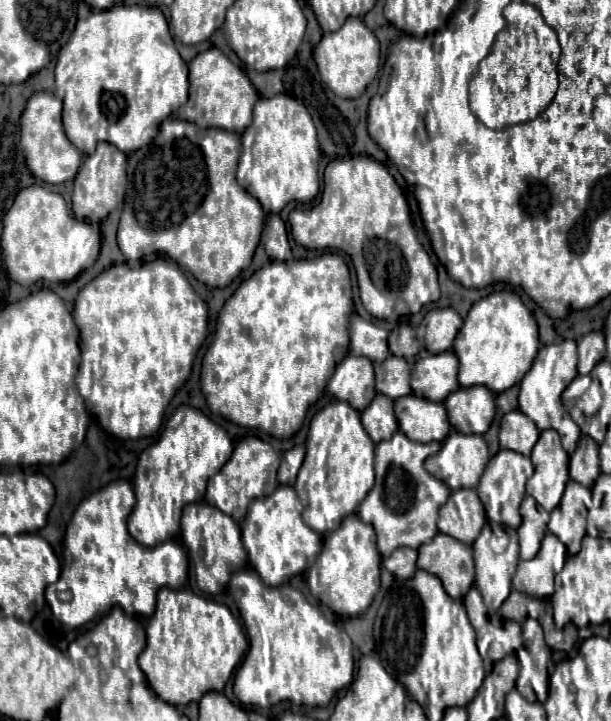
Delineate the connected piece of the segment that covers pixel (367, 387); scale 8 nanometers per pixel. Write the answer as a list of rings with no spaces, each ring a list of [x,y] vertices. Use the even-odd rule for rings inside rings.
[[[348,354],[328,380],[328,392],[362,412],[376,396],[374,368],[370,360]]]

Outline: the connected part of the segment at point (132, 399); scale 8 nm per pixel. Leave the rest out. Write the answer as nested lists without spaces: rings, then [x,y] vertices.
[[[156,258],[138,270],[114,264],[88,282],[76,296],[74,322],[80,328],[82,350],[76,386],[88,390],[84,396],[88,412],[98,418],[104,430],[122,440],[152,436],[160,428],[164,408],[188,380],[194,356],[208,335],[208,308],[178,268],[168,258]]]

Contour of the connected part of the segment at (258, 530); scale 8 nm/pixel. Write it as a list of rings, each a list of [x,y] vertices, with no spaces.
[[[278,486],[276,492],[272,492],[270,496],[254,500],[244,522],[240,524],[242,544],[248,552],[250,564],[268,586],[280,586],[288,578],[304,572],[308,566],[314,564],[322,548],[322,536],[308,528],[302,522],[300,514],[302,504],[296,496],[296,490],[292,486]]]

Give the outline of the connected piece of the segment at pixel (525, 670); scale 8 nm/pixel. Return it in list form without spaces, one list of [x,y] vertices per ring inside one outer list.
[[[532,664],[520,666],[520,674],[518,674],[516,680],[516,690],[518,690],[526,700],[530,700],[530,702],[536,700],[536,694],[534,694],[534,690],[532,690],[532,686],[530,686],[530,674],[532,674],[532,670],[534,670]]]

